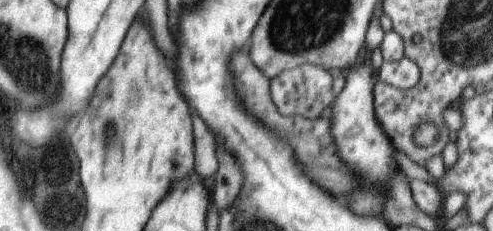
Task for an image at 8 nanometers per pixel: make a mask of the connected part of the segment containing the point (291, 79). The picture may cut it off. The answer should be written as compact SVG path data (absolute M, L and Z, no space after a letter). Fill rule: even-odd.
M306 63L271 78L271 99L274 100L274 106L287 117L301 115L317 119L331 105L331 101L334 101L333 79L329 70Z

